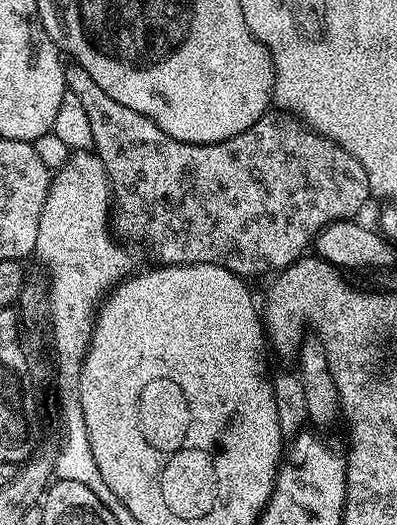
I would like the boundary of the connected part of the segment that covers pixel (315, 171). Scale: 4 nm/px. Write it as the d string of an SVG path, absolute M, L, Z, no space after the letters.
M65 65L64 84L68 92L78 96L90 122L91 149L106 168L112 191L110 222L115 233L121 239L141 242L136 244L148 249L160 266L214 264L245 280L252 280L255 274L275 275L299 260L322 228L355 219L372 194L366 168L346 148L308 129L291 112L269 112L230 140L199 146L166 136L154 120L106 96L86 68Z

